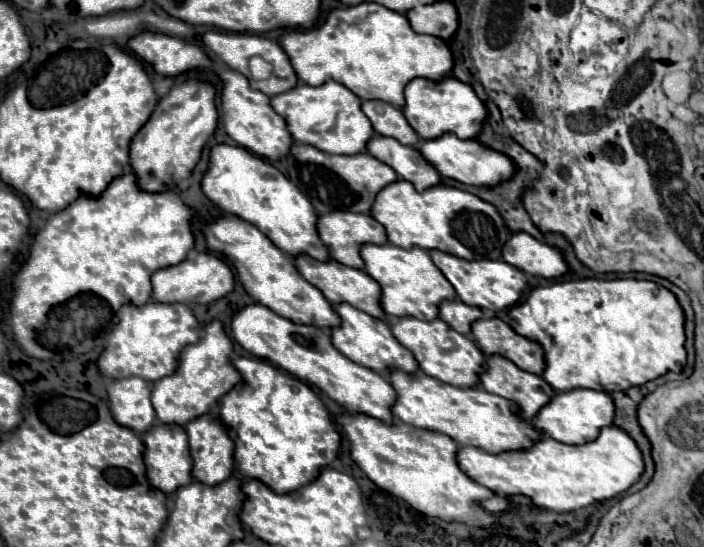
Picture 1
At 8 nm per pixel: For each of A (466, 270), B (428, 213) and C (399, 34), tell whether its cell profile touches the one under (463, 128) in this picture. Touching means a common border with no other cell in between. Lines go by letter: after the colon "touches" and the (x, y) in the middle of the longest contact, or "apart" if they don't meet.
A: apart
B: apart
C: touches (413, 79)

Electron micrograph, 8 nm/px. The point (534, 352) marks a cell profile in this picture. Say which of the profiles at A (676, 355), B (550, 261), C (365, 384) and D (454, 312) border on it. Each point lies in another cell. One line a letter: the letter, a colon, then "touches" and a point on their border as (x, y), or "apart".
A: touches (531, 340)
B: apart
C: apart
D: touches (472, 324)

